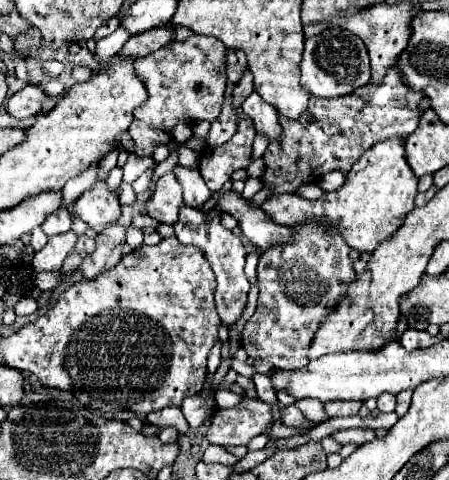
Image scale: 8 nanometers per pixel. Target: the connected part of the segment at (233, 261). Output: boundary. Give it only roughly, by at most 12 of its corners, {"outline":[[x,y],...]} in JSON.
{"outline":[[183,206],[173,224],[181,244],[209,260],[221,322],[233,326],[245,306],[241,238],[219,210]]}

